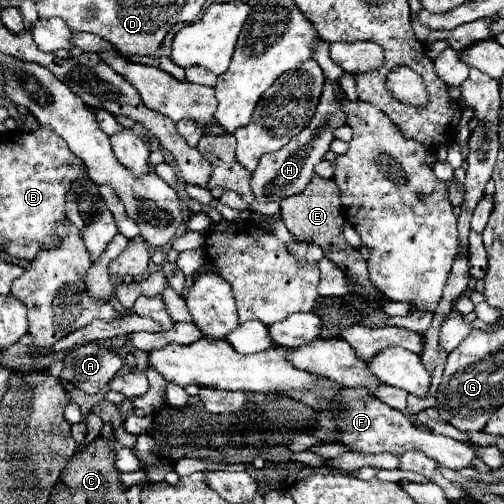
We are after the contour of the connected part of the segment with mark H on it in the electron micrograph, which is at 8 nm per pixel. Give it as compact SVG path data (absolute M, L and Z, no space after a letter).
M326 78L316 114L312 116L310 124L298 136L294 136L284 148L264 154L260 158L260 164L252 176L252 192L256 196L256 202L278 202L284 196L302 192L308 186L308 182L314 176L314 166L324 160L326 152L330 152L330 144L336 140L334 132L346 124L346 112L342 110L342 100L336 100L336 96L338 96L338 82Z

